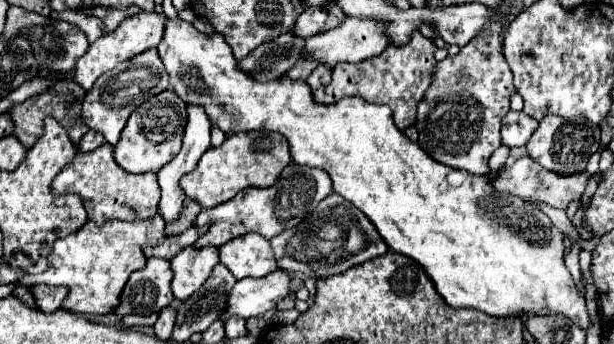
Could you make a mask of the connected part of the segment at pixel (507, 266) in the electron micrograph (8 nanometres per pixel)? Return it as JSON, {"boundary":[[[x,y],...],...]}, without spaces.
{"boundary":[[[179,17],[167,21],[165,37],[157,49],[169,75],[171,91],[187,105],[203,107],[209,121],[223,133],[265,129],[285,135],[293,161],[327,171],[333,181],[333,191],[369,217],[391,251],[403,253],[425,267],[425,273],[433,279],[435,289],[447,305],[455,309],[479,309],[493,317],[563,313],[569,315],[577,327],[589,327],[585,299],[579,297],[573,277],[563,263],[563,233],[549,217],[535,205],[527,205],[513,195],[493,193],[487,177],[451,169],[431,159],[415,141],[397,129],[387,105],[371,105],[361,97],[345,97],[337,103],[321,105],[315,103],[307,81],[287,75],[259,83],[247,71],[239,69],[239,61],[223,35],[205,35]]]}

